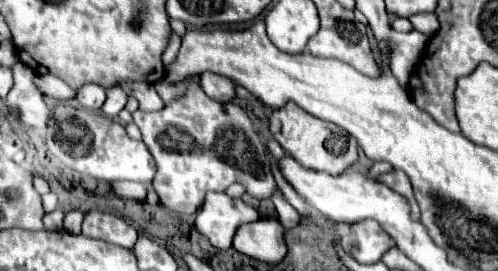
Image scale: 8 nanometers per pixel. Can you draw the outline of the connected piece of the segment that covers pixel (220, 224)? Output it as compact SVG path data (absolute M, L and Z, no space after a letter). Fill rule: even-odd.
M219 193L207 195L195 217L195 229L207 237L215 249L227 251L235 231L253 221L259 221L259 213L253 207L247 207L241 199L231 199L225 193Z

